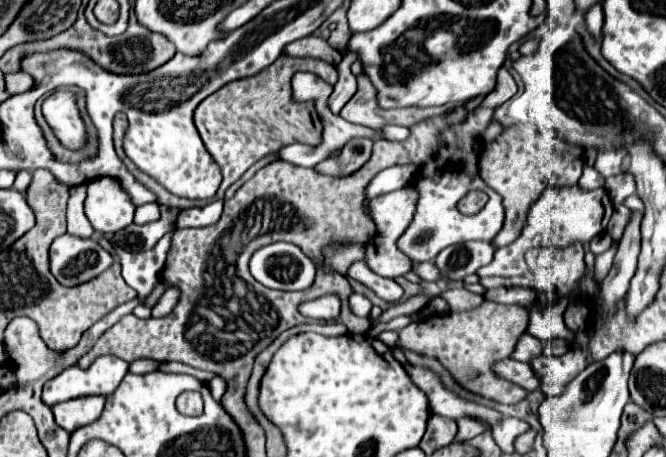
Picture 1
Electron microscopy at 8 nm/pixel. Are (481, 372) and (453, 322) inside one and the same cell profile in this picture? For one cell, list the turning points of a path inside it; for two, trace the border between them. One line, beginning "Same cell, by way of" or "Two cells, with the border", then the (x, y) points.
Same cell, by way of (477, 342)

